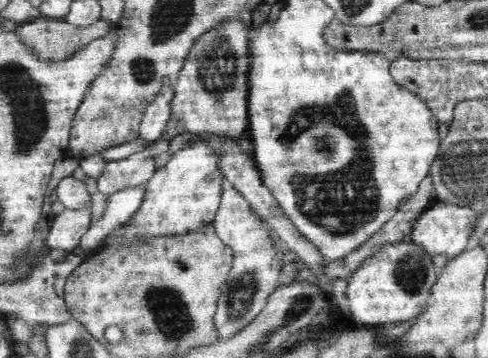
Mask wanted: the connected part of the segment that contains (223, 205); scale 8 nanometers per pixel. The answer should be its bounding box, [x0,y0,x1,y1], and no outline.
[213,187,286,340]

